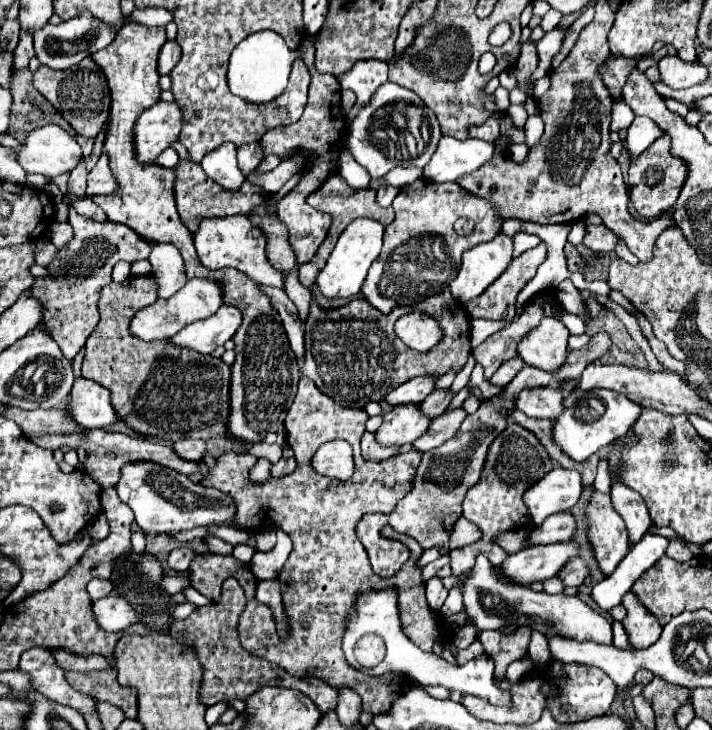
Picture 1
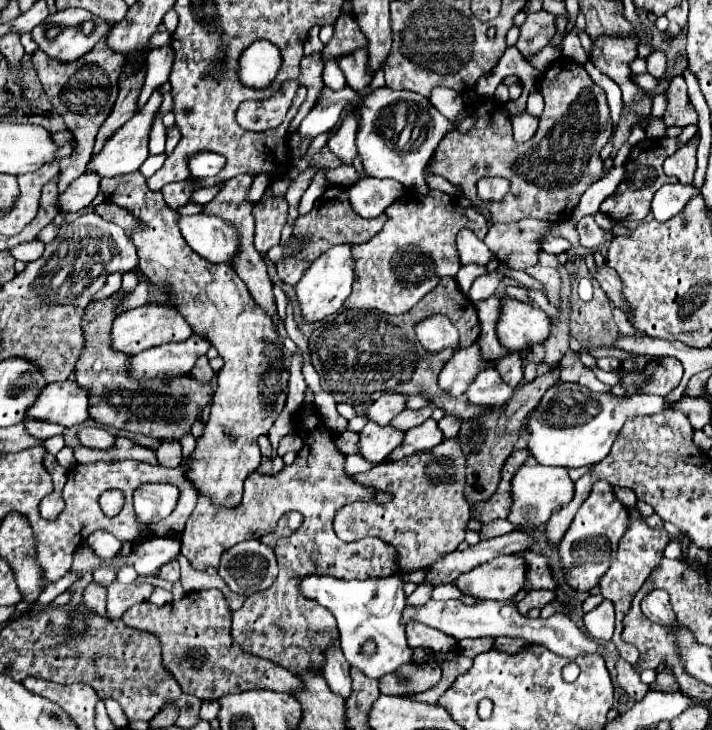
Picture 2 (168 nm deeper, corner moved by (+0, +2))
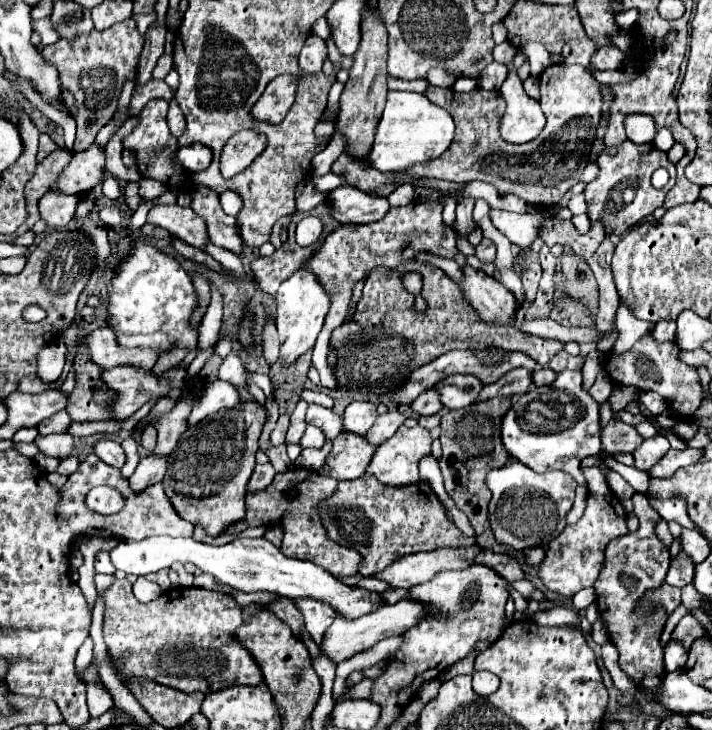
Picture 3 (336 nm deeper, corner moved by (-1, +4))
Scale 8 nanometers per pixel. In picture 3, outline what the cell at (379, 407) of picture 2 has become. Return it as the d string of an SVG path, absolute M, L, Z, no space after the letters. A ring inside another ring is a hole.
M351 402L345 408L341 418L343 418L343 432L365 434L377 418L377 404L373 404L373 402Z

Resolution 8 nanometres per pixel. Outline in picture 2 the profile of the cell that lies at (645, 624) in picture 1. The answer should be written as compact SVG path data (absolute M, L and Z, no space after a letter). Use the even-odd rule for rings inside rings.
M634 506L630 510L630 528L624 532L624 536L622 536L622 540L618 544L618 556L616 556L614 564L608 568L608 572L602 576L602 580L598 584L602 588L602 596L614 602L614 608L616 608L616 630L614 630L612 640L614 640L620 656L626 662L630 662L630 664L634 664L634 660L638 660L638 650L632 648L632 644L626 644L622 640L622 620L624 620L626 612L630 610L630 600L636 596L636 592L640 590L644 580L650 576L650 572L660 564L662 550L666 548L666 544L670 541L671 537L668 536L668 532L664 528L648 528L646 522L644 522L644 516Z

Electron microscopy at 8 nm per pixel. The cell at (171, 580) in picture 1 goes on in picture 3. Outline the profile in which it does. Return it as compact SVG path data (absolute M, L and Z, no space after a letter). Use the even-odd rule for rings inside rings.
M87 638L87 640L83 642L83 646L79 648L77 660L75 660L75 674L77 674L79 680L83 680L83 674L85 674L85 670L89 668L91 658L93 658L93 640Z

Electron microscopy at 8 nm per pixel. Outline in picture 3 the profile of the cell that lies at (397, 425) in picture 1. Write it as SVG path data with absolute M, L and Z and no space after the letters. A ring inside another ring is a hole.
M339 434L333 440L333 448L327 456L329 478L335 480L353 480L365 474L365 468L371 462L375 446L371 446L359 434Z

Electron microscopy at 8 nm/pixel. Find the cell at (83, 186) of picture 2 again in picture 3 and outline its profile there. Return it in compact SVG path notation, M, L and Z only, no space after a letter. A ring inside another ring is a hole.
M47 192L39 200L39 216L49 228L61 230L73 220L77 202L79 202L79 196L63 196L63 194Z

